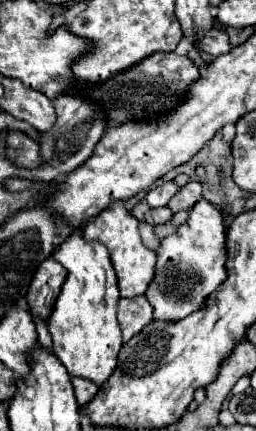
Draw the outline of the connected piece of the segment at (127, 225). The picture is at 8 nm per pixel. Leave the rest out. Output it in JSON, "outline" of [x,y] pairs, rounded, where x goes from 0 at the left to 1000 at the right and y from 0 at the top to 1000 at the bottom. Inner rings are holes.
{"outline":[[[445,469],[414,487],[398,487],[367,510],[352,510],[328,524],[328,557],[344,561],[391,561],[422,575],[438,617],[453,626],[461,645],[461,673],[477,691],[523,691],[570,677],[586,650],[602,645],[602,617],[609,617],[609,585],[578,580],[539,543],[539,510],[492,487],[484,469]]]}

